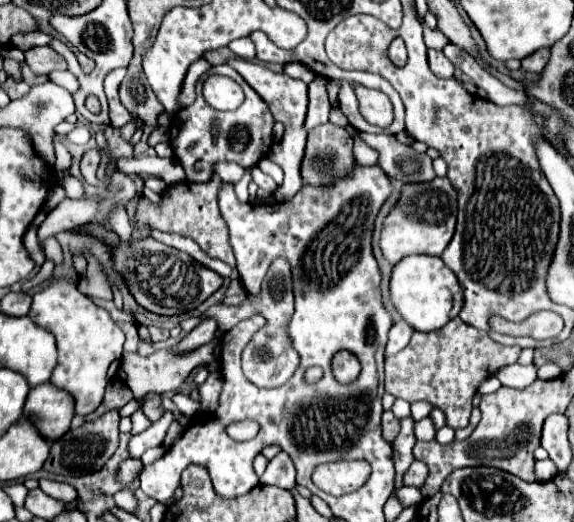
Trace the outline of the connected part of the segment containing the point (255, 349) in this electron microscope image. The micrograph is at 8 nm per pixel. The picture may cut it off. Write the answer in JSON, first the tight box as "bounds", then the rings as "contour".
{"bounds":[201,259,299,387],"contour":[[[277,259],[271,265],[267,279],[263,281],[261,295],[257,299],[247,297],[241,305],[218,303],[206,311],[201,316],[201,320],[212,317],[216,319],[219,330],[226,332],[233,325],[237,325],[241,319],[253,315],[253,311],[263,313],[267,323],[259,333],[253,335],[251,347],[245,347],[245,351],[243,351],[243,373],[247,375],[247,379],[251,379],[259,387],[279,387],[279,385],[287,383],[291,379],[291,375],[295,373],[295,367],[299,367],[299,353],[293,349],[291,337],[287,333],[287,325],[293,315],[293,287],[291,287],[291,269],[285,259]]]}

